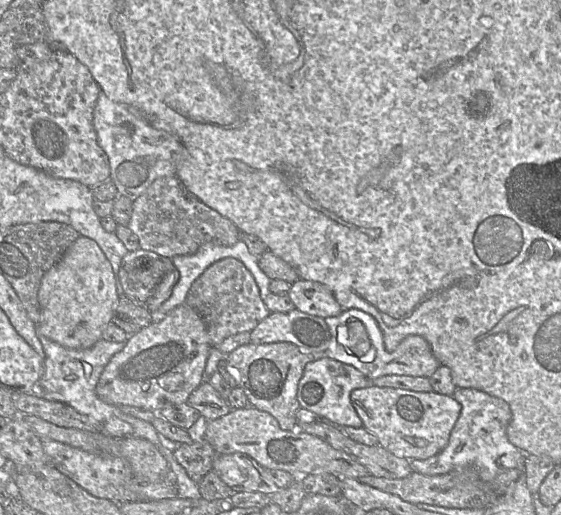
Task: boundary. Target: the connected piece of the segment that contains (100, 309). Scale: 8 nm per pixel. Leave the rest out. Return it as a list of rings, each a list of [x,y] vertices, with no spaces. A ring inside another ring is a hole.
[[[81,235],[42,279],[38,292],[38,301],[41,307],[41,321],[38,325],[38,332],[69,349],[90,348],[102,339],[104,328],[112,322],[118,299],[111,263],[93,239]]]

